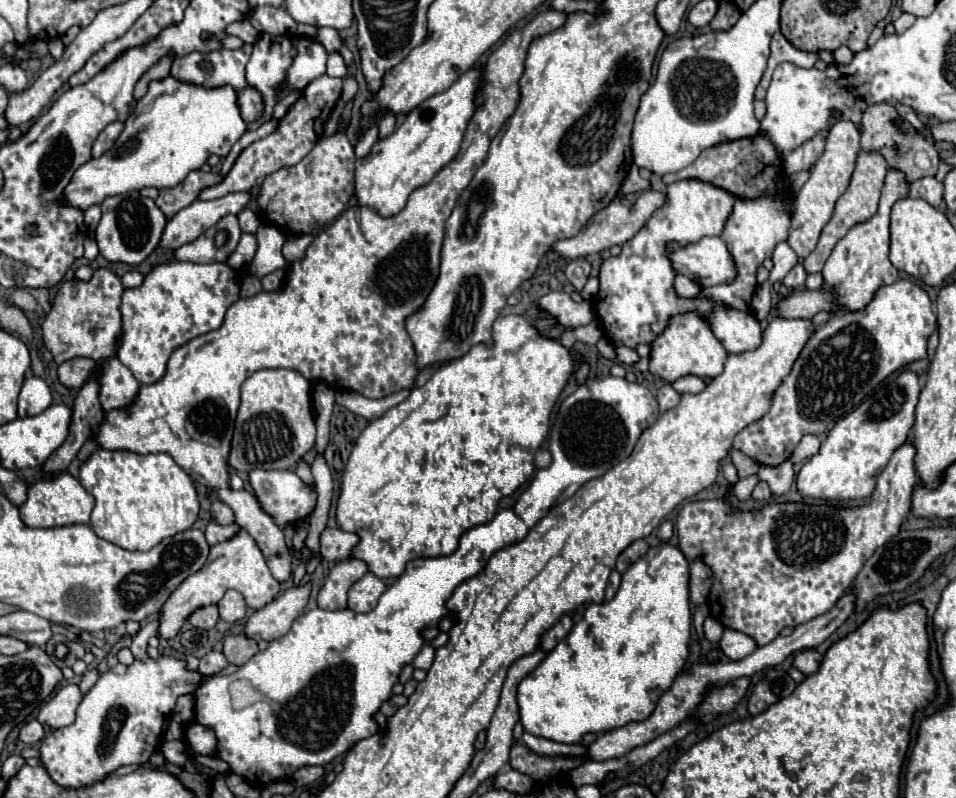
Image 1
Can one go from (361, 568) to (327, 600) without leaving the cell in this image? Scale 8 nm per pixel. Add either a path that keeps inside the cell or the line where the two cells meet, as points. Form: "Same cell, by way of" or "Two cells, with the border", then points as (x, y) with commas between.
Same cell, by way of (335, 591)

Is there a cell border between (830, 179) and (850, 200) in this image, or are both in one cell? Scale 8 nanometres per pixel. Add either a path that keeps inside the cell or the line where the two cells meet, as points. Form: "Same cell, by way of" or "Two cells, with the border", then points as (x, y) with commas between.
Two cells, with the border (803, 261), (817, 248), (823, 227), (833, 217), (835, 205), (839, 197), (847, 190), (855, 170), (860, 148)

